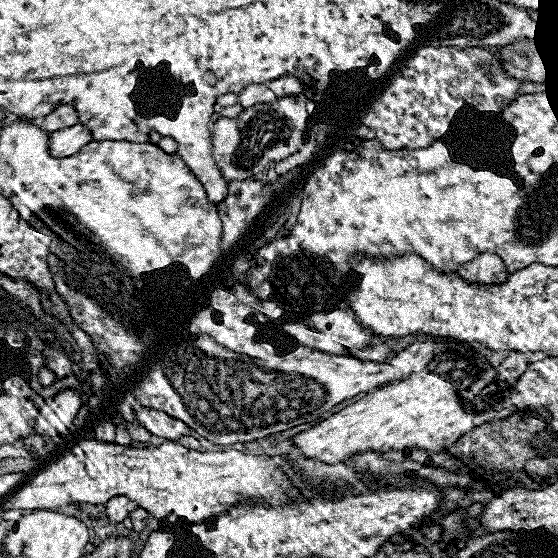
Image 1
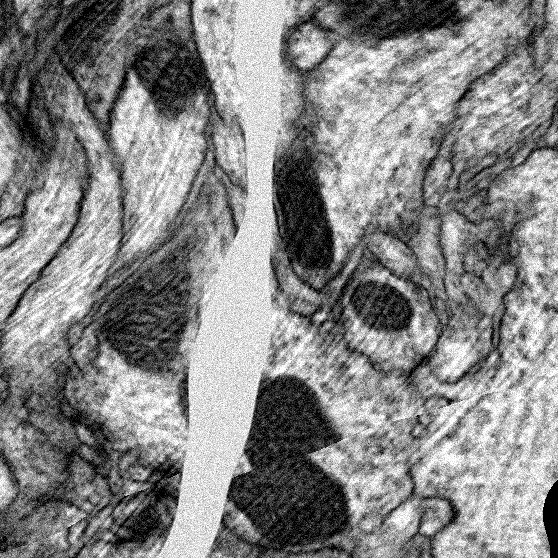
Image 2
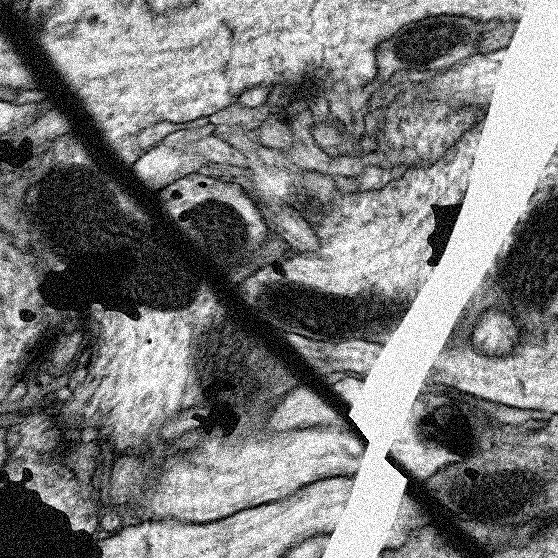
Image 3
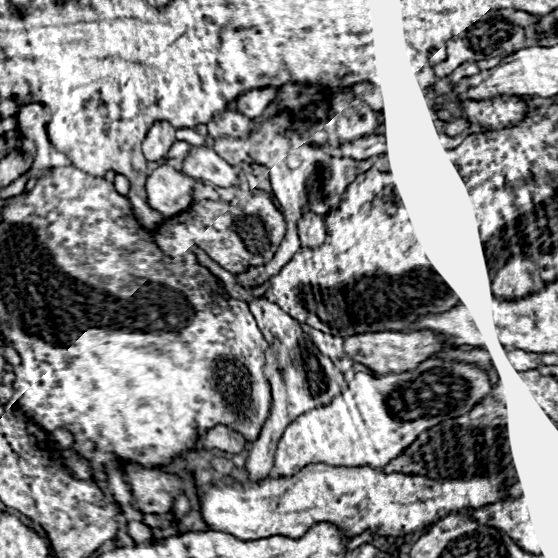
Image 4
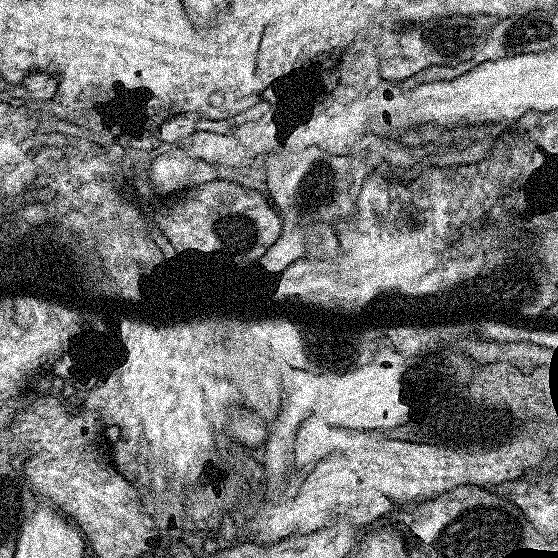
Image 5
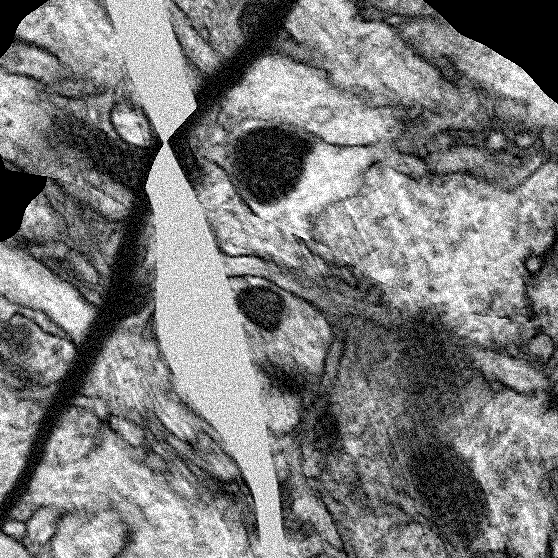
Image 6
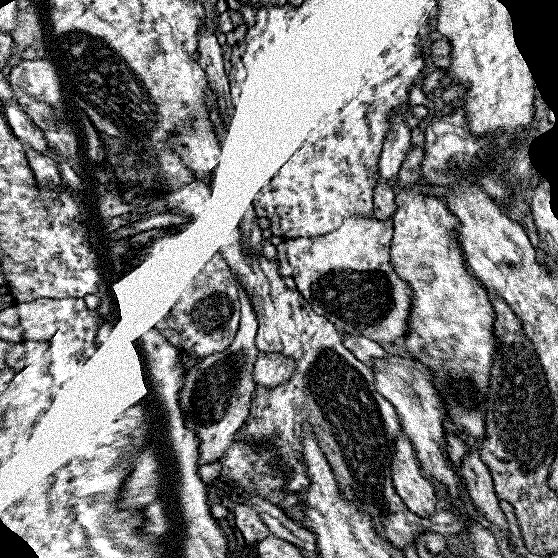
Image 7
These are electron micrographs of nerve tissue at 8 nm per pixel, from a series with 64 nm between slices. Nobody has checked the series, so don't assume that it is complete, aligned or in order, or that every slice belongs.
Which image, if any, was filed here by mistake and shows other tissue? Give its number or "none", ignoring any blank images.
none

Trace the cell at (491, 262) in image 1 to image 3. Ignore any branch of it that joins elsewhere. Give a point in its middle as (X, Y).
(496, 336)

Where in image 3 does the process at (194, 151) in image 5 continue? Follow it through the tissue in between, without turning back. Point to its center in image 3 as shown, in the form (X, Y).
(214, 147)

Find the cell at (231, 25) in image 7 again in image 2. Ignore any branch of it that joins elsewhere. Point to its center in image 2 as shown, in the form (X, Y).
(137, 472)

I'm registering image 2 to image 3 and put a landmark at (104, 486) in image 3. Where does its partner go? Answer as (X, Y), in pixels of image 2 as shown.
(26, 395)

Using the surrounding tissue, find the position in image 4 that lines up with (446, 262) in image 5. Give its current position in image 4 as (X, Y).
(488, 205)

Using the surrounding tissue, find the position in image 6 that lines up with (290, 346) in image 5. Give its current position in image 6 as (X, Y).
(321, 156)

